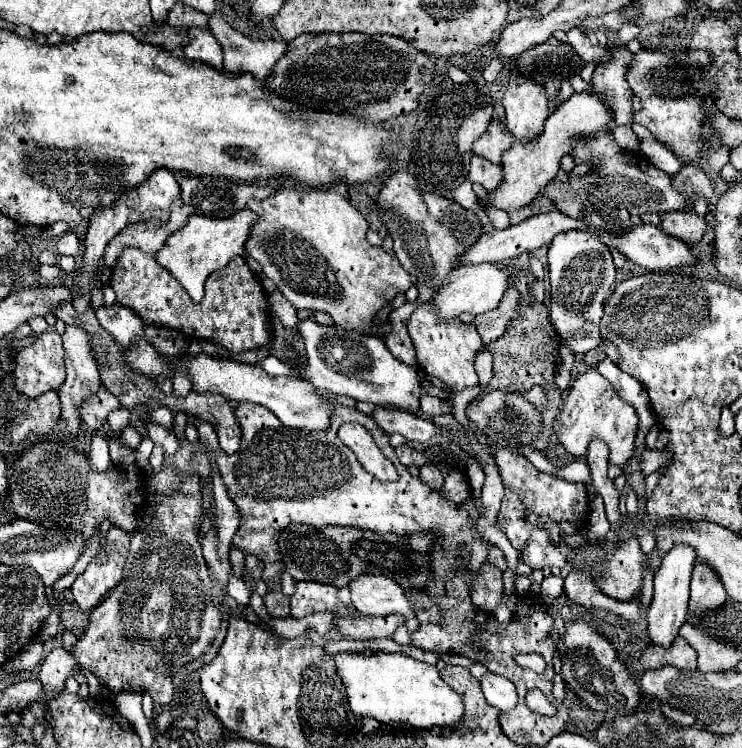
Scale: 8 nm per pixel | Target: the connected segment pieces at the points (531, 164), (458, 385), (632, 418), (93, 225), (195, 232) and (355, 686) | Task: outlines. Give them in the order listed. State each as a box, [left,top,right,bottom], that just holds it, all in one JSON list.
[[479,92,613,212],[409,306,483,392],[557,370,637,468],[73,168,181,312],[155,210,257,302],[329,652,463,728]]

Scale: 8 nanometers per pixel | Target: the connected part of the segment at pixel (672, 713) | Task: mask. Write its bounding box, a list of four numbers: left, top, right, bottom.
[661,704,697,726]

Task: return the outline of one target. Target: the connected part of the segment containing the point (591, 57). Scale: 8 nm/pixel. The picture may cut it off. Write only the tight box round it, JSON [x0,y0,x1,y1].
[567,26,611,64]

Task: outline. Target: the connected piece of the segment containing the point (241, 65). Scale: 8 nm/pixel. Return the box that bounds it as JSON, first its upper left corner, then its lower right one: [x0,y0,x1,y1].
[209,18,287,80]

